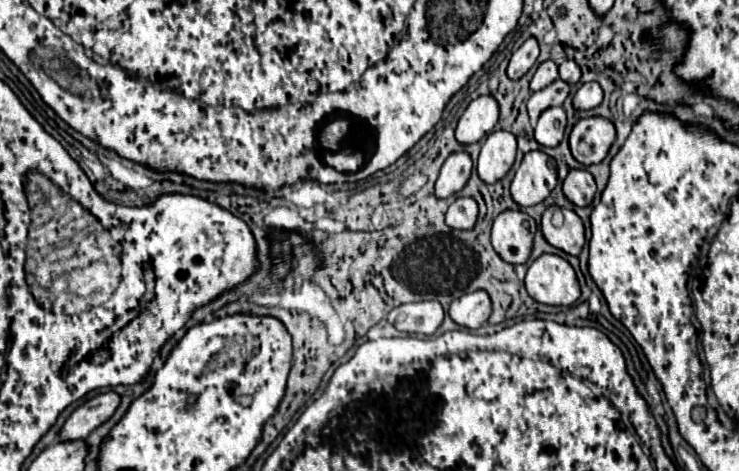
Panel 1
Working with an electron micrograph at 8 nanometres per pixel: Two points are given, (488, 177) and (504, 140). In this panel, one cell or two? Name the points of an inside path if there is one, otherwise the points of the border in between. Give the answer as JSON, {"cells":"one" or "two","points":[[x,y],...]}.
{"cells":"one","points":[[495,150]]}

